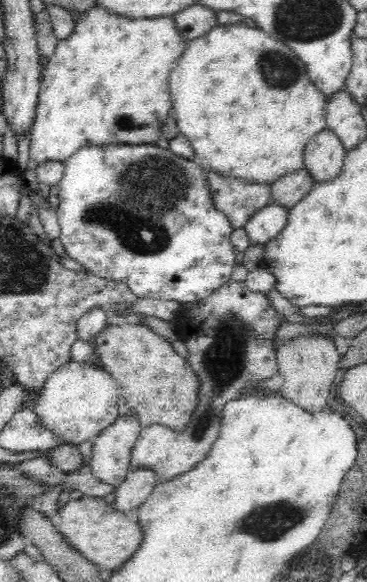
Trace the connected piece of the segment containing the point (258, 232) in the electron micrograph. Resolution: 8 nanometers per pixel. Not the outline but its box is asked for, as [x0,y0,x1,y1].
[245,203,289,246]

